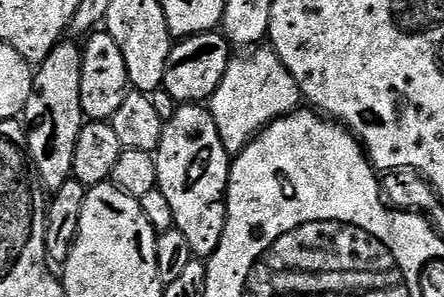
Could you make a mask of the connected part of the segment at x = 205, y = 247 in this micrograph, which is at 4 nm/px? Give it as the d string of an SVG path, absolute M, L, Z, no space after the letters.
M180 105L162 129L162 141L154 152L158 177L156 186L166 196L172 226L180 231L195 258L206 261L218 249L226 227L228 168L230 156L222 145L218 125L204 105Z

